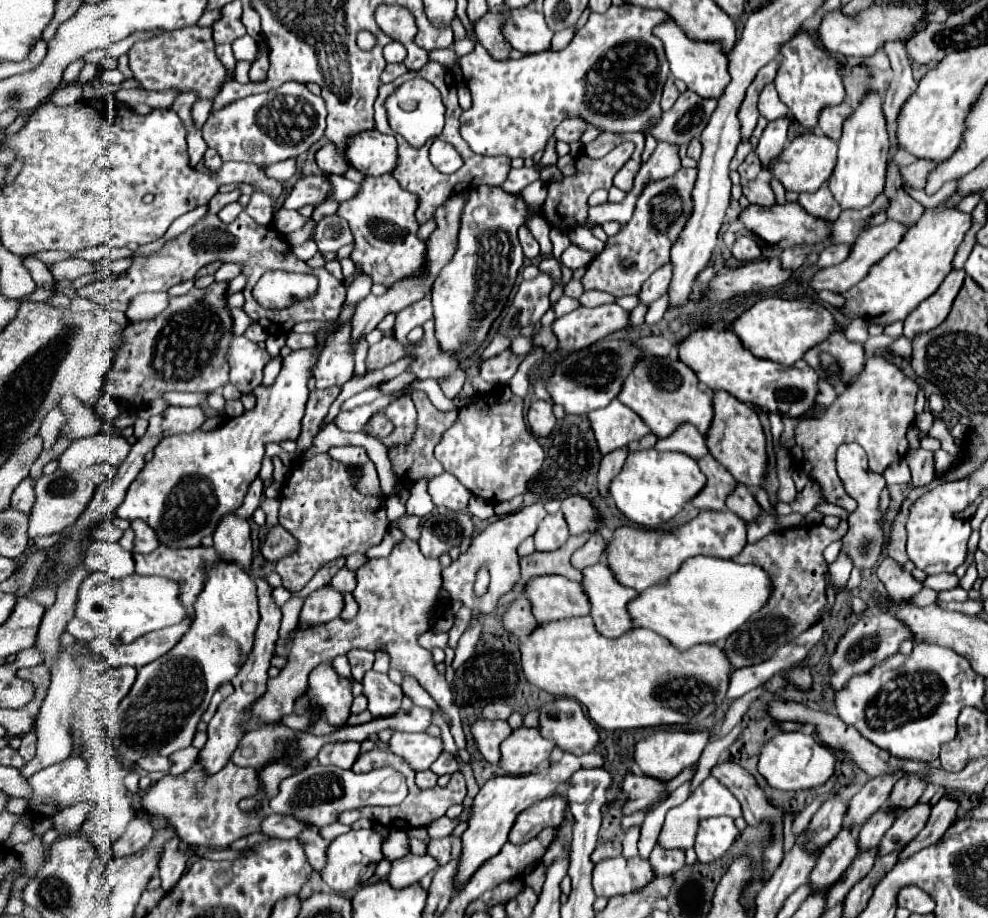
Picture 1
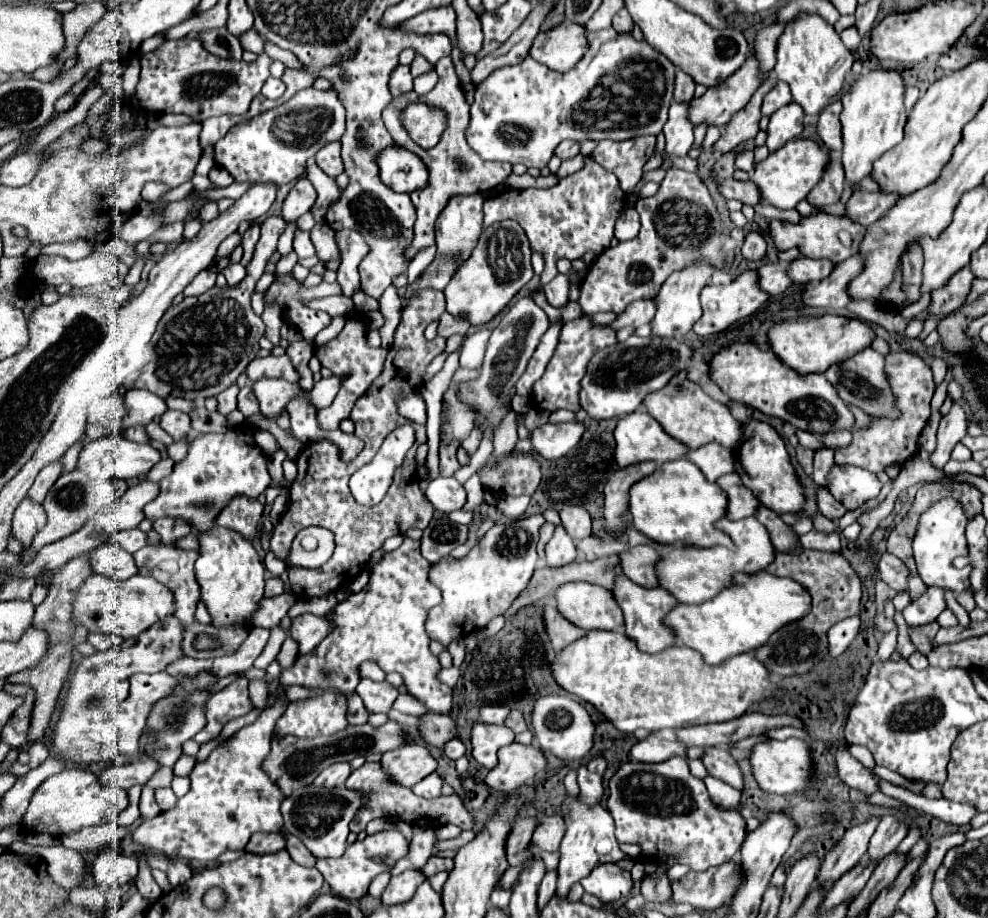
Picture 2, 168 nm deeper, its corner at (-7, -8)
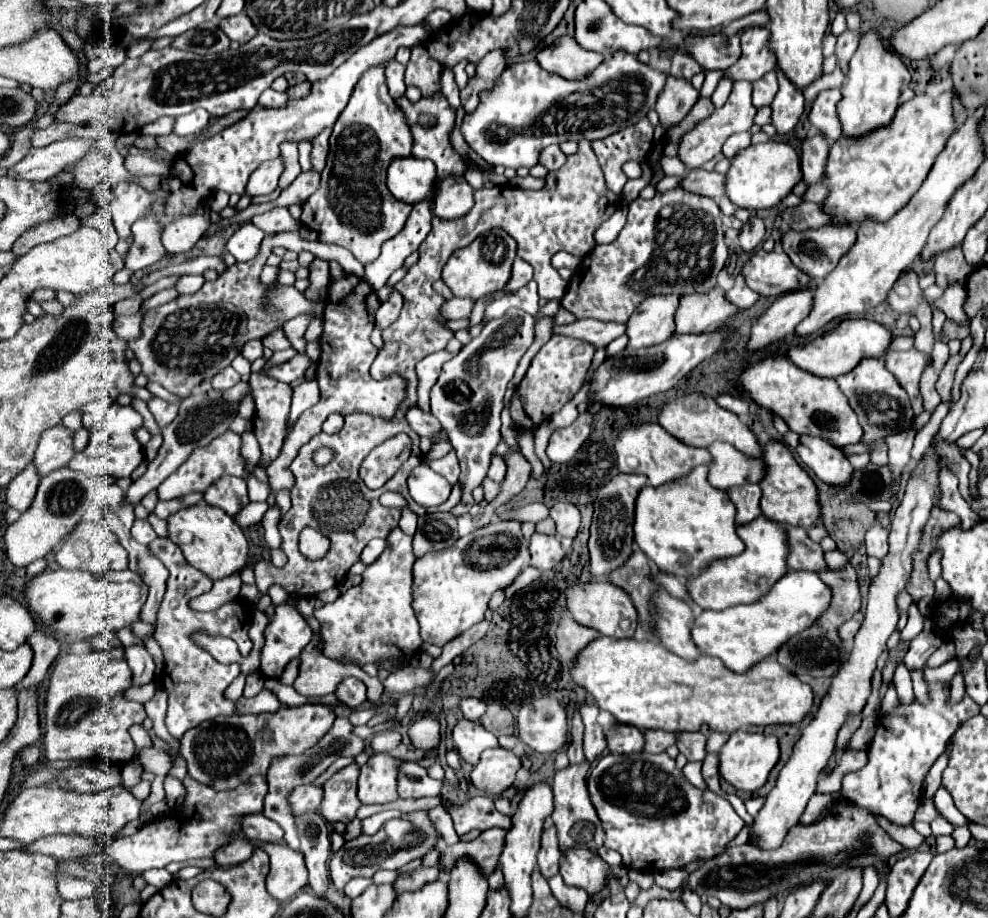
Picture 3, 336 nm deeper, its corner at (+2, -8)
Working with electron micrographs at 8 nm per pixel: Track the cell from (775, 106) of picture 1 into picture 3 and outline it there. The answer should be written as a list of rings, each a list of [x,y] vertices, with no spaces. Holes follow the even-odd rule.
[[[769,71],[757,83],[753,83],[753,105],[757,109],[765,107],[765,105],[771,105],[773,97],[777,95],[777,91],[779,91],[777,75],[775,75],[775,71]]]

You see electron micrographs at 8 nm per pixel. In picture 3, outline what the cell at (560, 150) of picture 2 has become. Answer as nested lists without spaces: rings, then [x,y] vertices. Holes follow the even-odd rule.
[[[549,145],[541,151],[541,157],[539,157],[539,163],[545,165],[549,171],[555,171],[559,169],[563,163],[567,161],[567,155],[559,149],[559,145]]]

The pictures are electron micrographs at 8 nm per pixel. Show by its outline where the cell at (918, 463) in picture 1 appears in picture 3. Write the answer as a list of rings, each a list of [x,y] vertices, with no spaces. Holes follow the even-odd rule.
[[[959,353],[951,355],[947,361],[947,365],[941,371],[936,383],[937,393],[941,395],[941,403],[949,403],[951,405],[951,389],[953,389],[953,375],[957,370],[959,361],[962,357]]]

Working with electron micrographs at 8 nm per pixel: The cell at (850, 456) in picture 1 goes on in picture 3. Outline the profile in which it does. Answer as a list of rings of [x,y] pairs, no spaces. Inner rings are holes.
[[[801,435],[801,445],[797,447],[799,459],[809,467],[825,485],[833,489],[847,487],[853,479],[853,465],[849,459],[831,443],[819,437]]]

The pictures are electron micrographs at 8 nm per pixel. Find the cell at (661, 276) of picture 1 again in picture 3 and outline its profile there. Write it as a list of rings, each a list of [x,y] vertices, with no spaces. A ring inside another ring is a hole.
[[[581,319],[571,325],[563,327],[553,327],[553,333],[565,333],[569,337],[583,339],[587,343],[593,343],[593,347],[605,347],[613,339],[625,333],[625,323],[615,323],[615,321],[597,321],[597,319]]]

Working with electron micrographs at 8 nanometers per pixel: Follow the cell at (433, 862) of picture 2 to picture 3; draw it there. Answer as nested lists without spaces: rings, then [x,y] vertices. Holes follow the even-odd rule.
[[[423,867],[423,869],[417,869],[417,871],[409,871],[409,873],[399,875],[393,885],[395,885],[397,893],[417,891],[417,889],[421,889],[425,883],[435,881],[437,875],[439,875],[439,869],[437,869],[437,867]]]

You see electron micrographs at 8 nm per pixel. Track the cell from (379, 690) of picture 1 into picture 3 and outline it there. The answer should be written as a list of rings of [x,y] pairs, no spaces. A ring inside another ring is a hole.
[[[349,677],[349,679],[343,679],[343,681],[339,683],[335,695],[337,695],[337,699],[343,701],[345,705],[349,705],[349,707],[359,707],[359,705],[363,705],[363,703],[367,701],[365,691],[367,691],[367,689],[365,689],[365,685],[363,685],[359,679]]]

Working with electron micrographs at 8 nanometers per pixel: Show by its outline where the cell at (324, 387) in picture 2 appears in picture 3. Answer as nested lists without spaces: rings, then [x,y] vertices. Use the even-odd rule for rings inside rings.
[[[251,373],[249,389],[255,401],[253,433],[261,447],[261,461],[269,465],[277,455],[285,439],[285,421],[291,405],[291,385],[271,379],[263,373]]]

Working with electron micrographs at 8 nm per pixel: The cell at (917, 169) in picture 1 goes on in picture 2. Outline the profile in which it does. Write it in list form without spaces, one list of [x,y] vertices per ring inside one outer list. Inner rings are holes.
[[[856,191],[846,203],[846,217],[868,227],[876,219],[880,219],[880,215],[886,215],[896,201],[898,201],[898,195]]]

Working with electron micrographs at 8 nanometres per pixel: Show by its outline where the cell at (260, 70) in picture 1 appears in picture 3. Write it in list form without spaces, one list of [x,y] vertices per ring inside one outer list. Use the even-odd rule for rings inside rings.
[[[271,87],[265,89],[259,97],[259,105],[261,107],[283,107],[287,103],[287,93],[279,93],[279,91],[273,91]]]

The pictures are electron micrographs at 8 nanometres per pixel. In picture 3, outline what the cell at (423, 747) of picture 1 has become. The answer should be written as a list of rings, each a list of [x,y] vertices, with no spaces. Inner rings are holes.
[[[375,753],[361,767],[359,799],[363,805],[389,803],[397,799],[397,777],[403,759],[389,753]]]

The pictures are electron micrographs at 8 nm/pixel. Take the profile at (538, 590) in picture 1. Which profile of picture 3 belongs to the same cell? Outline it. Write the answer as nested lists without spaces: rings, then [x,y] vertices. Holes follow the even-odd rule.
[[[609,581],[577,583],[573,587],[567,587],[565,599],[567,599],[567,611],[573,615],[573,619],[579,625],[599,631],[601,635],[621,639],[621,637],[633,637],[633,633],[637,629],[637,611],[633,607],[631,599],[619,587],[613,587]]]

